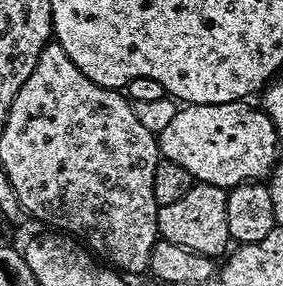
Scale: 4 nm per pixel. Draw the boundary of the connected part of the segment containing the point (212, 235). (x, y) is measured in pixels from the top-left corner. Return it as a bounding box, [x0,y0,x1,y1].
[159,184,232,259]

